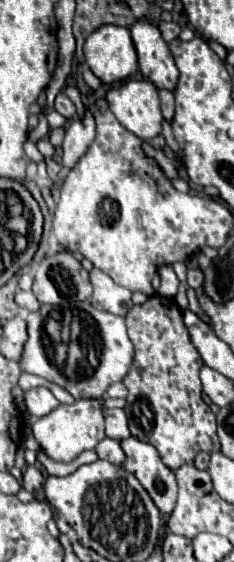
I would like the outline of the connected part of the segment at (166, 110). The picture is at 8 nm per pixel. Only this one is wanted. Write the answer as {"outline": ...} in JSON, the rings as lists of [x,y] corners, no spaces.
{"outline":[[[159,90],[159,96],[161,96],[161,110],[163,110],[163,116],[165,116],[165,120],[171,120],[171,118],[173,118],[173,112],[175,112],[175,98],[173,98],[173,92],[169,92],[169,90]]]}

